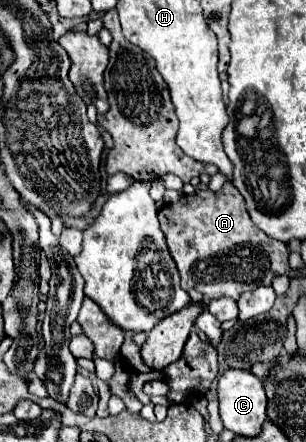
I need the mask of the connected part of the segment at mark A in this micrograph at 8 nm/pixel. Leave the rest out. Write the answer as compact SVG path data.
M224 183L222 191L198 189L194 195L184 195L178 203L164 205L158 213L158 219L166 235L170 255L180 271L180 283L184 291L196 289L206 299L218 299L218 297L238 299L240 293L254 291L260 285L270 285L276 275L284 275L290 271L286 243L270 239L250 221L250 215L246 213L244 207L244 199L232 183Z

